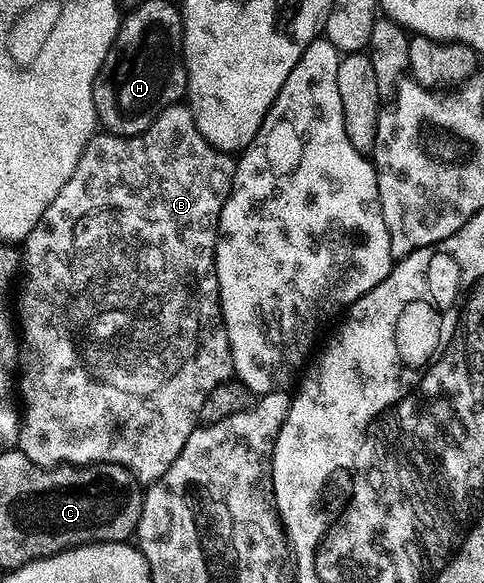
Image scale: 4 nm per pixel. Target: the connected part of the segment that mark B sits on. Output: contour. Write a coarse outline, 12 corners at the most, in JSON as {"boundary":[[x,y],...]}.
{"boundary":[[96,133],[21,247],[17,447],[177,461],[236,160]]}

